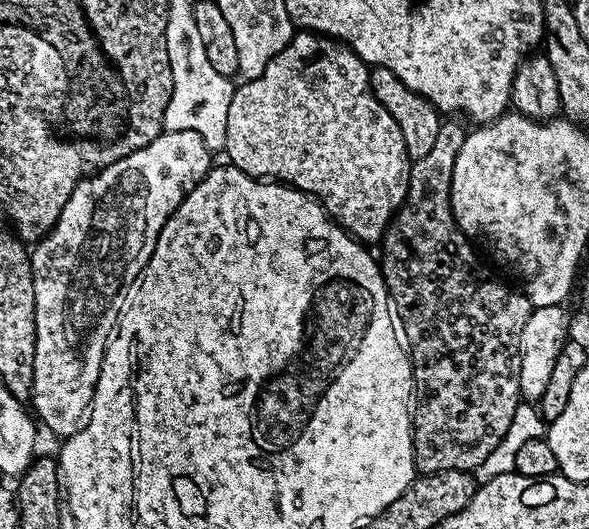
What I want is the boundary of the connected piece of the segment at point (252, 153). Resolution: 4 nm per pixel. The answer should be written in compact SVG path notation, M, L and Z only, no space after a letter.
M316 32L294 33L287 48L283 48L283 52L279 52L279 56L275 56L275 60L271 60L271 64L267 64L267 68L263 68L263 76L242 81L240 83L242 86L238 85L234 89L231 96L231 108L227 108L227 140L223 154L224 157L229 157L226 159L231 165L239 168L245 174L250 174L253 178L276 180L316 198L323 209L328 212L330 218L339 223L358 242L377 244L380 243L381 237L385 235L385 230L389 226L389 221L395 217L398 208L401 207L407 196L411 160L405 151L403 132L399 132L399 124L395 124L391 112L387 112L387 108L383 108L383 104L379 104L379 100L375 100L375 96L371 92L369 72L370 67L344 42L339 42L327 34Z

